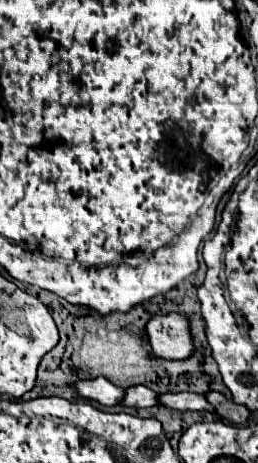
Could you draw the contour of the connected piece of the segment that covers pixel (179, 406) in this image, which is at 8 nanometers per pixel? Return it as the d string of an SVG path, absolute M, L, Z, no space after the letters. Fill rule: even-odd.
M193 392L163 394L161 404L175 408L175 410L207 410L207 412L213 412L213 406L207 402L207 398L203 394L193 394Z

